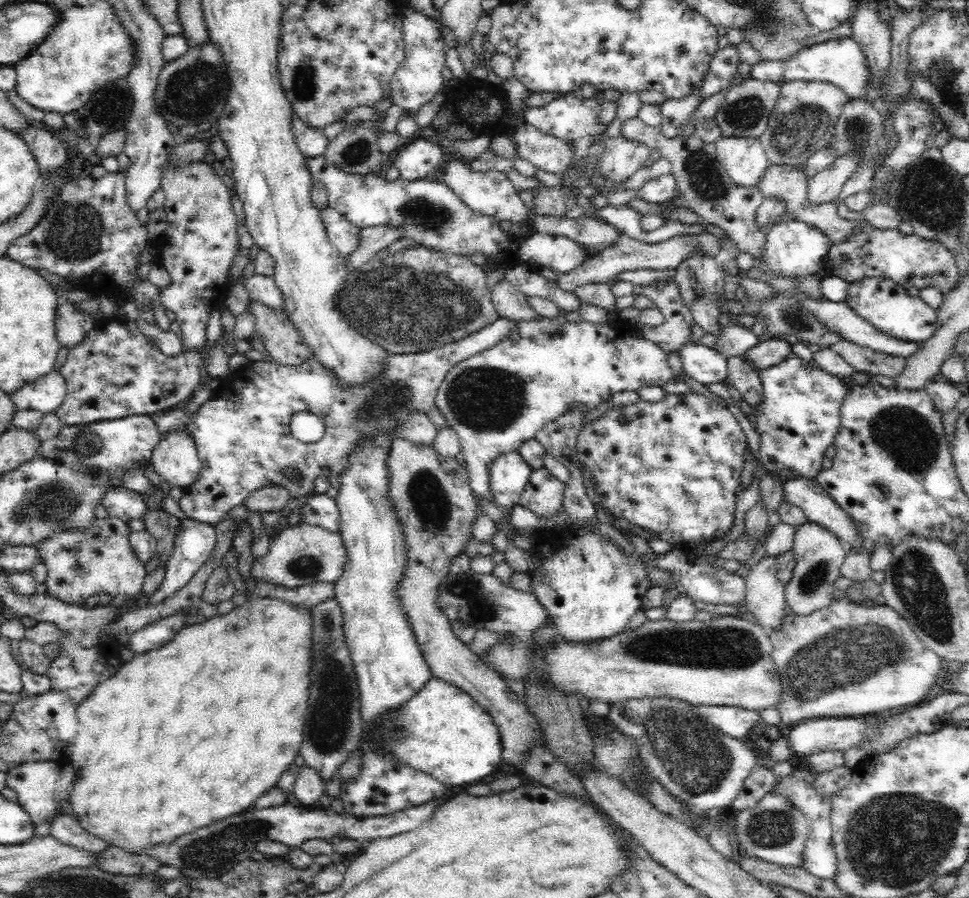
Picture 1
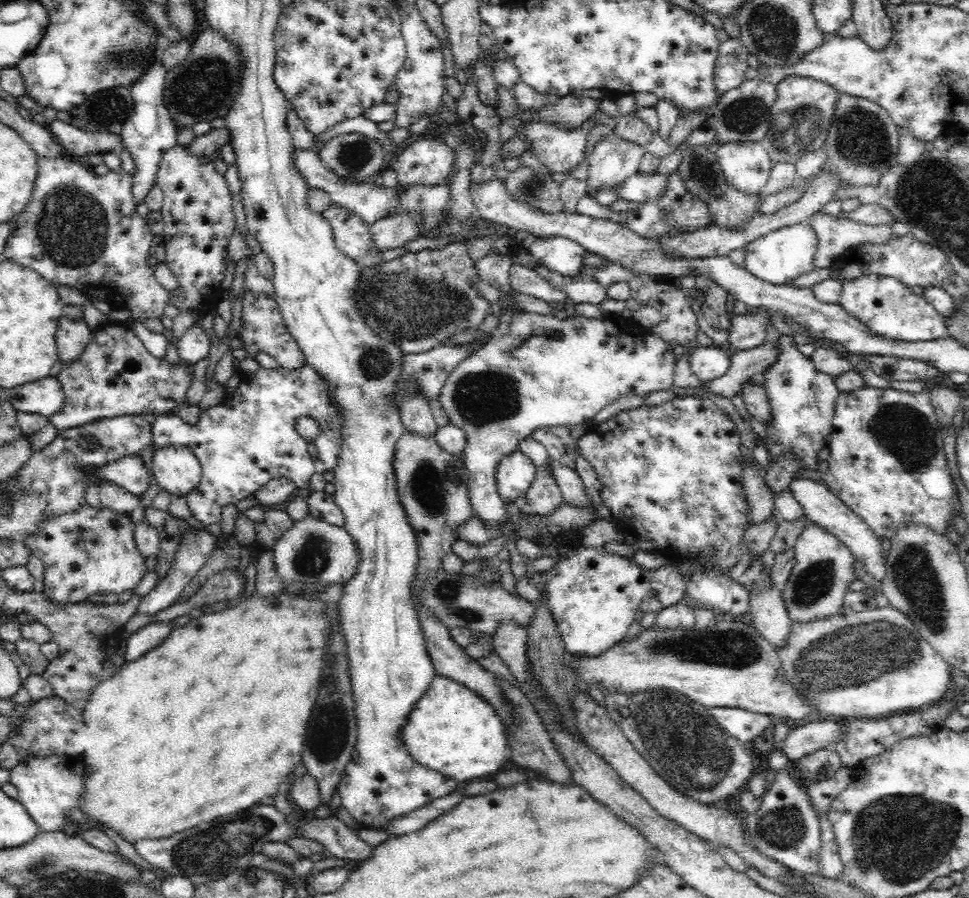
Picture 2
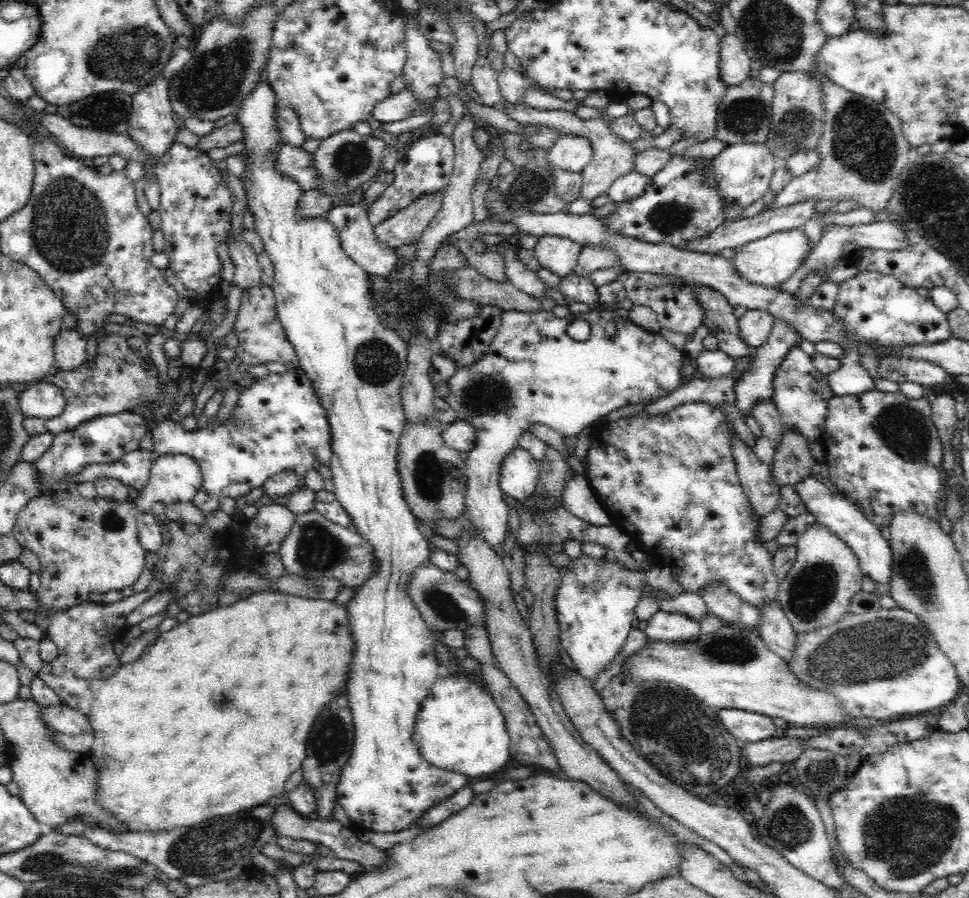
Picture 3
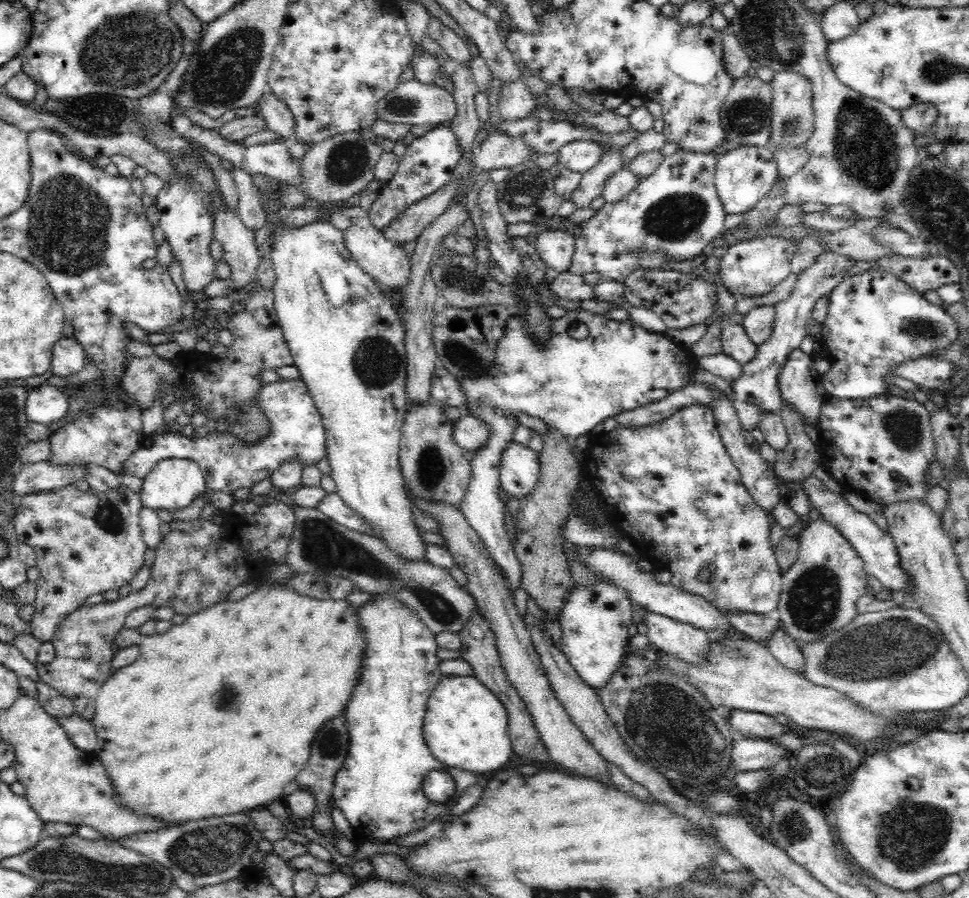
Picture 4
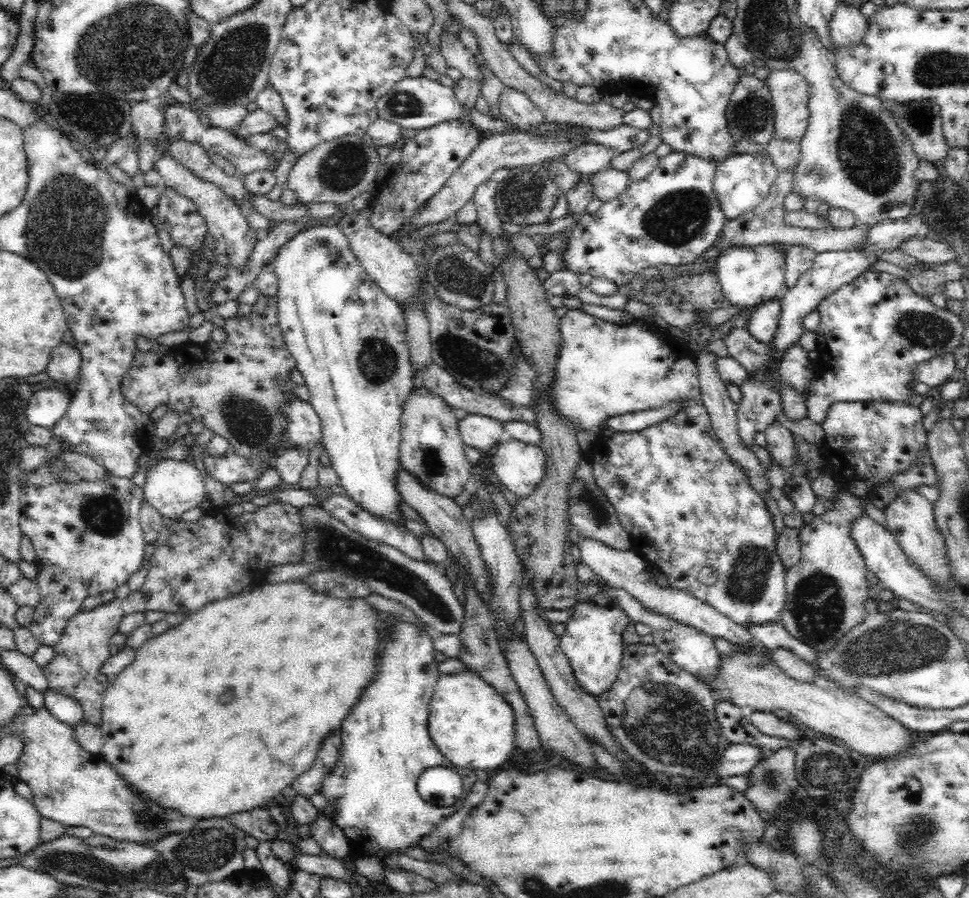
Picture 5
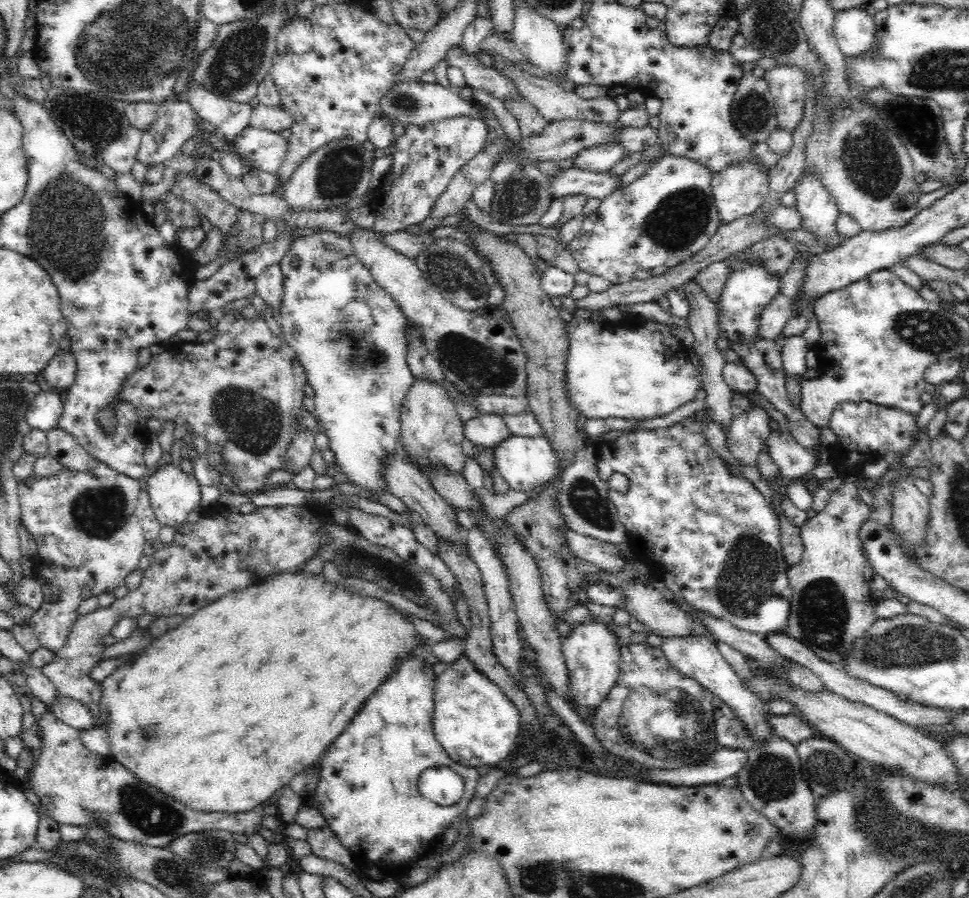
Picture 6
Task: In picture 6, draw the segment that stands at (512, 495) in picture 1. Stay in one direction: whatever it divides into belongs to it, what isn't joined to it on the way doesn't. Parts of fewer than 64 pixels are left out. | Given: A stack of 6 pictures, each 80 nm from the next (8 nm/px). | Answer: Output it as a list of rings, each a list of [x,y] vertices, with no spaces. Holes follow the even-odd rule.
[[[511,436],[496,446],[494,452],[494,465],[500,476],[508,483],[510,490],[515,492],[532,492],[532,490],[546,485],[558,474],[558,455],[555,455],[554,447],[551,446],[547,436],[538,438],[521,438]]]

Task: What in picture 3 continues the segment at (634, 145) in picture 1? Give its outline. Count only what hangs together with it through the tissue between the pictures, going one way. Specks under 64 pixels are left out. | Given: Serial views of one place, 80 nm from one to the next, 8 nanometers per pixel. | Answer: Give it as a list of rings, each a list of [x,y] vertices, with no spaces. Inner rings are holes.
[[[516,102],[516,104],[508,104],[506,108],[498,106],[500,110],[505,112],[510,118],[520,122],[522,125],[544,125],[550,128],[558,129],[562,134],[576,134],[588,138],[593,146],[593,157],[590,162],[581,170],[583,180],[581,196],[592,200],[596,196],[600,196],[607,192],[613,185],[613,182],[621,176],[627,175],[634,171],[635,158],[638,152],[635,152],[632,143],[622,140],[616,136],[606,122],[601,119],[580,119],[575,113],[561,110],[536,110],[528,107],[524,102]]]

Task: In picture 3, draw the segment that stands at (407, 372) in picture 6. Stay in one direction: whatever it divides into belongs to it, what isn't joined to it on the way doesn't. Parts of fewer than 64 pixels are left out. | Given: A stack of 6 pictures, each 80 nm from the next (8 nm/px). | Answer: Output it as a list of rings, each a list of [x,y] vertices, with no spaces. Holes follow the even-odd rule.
[[[266,68],[261,69],[261,82],[257,88],[242,101],[242,105],[238,106],[233,115],[235,116],[234,123],[240,124],[242,127],[242,142],[244,144],[244,150],[246,152],[240,154],[252,155],[248,160],[244,161],[244,174],[242,177],[243,186],[245,190],[245,200],[247,210],[254,217],[254,231],[257,232],[260,240],[263,242],[263,250],[273,264],[274,278],[270,285],[275,296],[275,303],[277,306],[277,312],[282,323],[284,332],[287,339],[294,347],[295,353],[298,357],[299,368],[308,376],[312,381],[315,388],[315,393],[318,395],[319,401],[322,403],[323,409],[327,413],[327,422],[330,423],[331,431],[331,450],[332,458],[330,462],[330,471],[332,471],[332,481],[334,483],[334,491],[336,501],[342,506],[342,509],[350,516],[350,527],[356,529],[358,533],[365,538],[366,541],[373,546],[377,556],[377,572],[374,572],[372,576],[366,578],[366,581],[362,585],[352,586],[352,598],[344,604],[348,608],[349,615],[349,629],[352,631],[352,637],[354,641],[353,648],[353,661],[349,664],[350,682],[348,682],[348,698],[350,698],[350,709],[352,711],[354,721],[354,744],[351,747],[351,755],[348,762],[343,766],[339,783],[337,786],[337,801],[343,806],[345,813],[351,824],[356,824],[360,828],[365,830],[372,830],[372,832],[400,832],[406,828],[410,828],[411,825],[416,825],[416,821],[421,817],[421,814],[428,810],[430,806],[436,805],[444,798],[452,796],[456,790],[460,790],[463,786],[466,786],[466,775],[456,776],[454,772],[442,769],[430,764],[424,757],[422,757],[416,743],[413,741],[414,722],[416,721],[418,711],[421,709],[422,702],[430,694],[430,688],[437,678],[442,674],[440,666],[437,661],[437,655],[434,654],[433,642],[434,634],[427,627],[426,621],[422,618],[420,611],[416,608],[414,601],[411,600],[410,595],[407,594],[407,586],[410,584],[412,574],[418,570],[419,567],[429,564],[429,555],[431,554],[429,548],[429,542],[426,541],[424,535],[414,519],[414,515],[410,513],[410,507],[405,502],[404,495],[402,493],[401,478],[397,473],[397,455],[399,452],[399,439],[403,436],[405,421],[405,413],[402,410],[401,403],[401,388],[403,382],[403,376],[407,369],[407,346],[402,339],[401,335],[395,330],[386,328],[384,323],[381,322],[380,310],[378,310],[377,303],[373,301],[372,290],[369,290],[369,278],[367,272],[359,266],[359,264],[351,259],[342,250],[341,243],[338,240],[338,233],[336,228],[328,222],[328,220],[322,217],[305,218],[297,212],[297,208],[300,202],[301,194],[304,192],[299,187],[297,182],[291,180],[291,178],[283,177],[275,168],[275,147],[279,146],[279,143],[284,143],[281,140],[280,133],[276,126],[276,113],[278,98],[271,89],[270,82],[267,81]]]

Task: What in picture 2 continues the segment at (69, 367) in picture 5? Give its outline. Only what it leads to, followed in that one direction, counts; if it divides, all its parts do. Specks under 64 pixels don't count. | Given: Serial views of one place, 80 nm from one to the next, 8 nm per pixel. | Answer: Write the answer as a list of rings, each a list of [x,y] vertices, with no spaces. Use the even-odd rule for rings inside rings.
[[[64,313],[55,332],[57,353],[63,364],[80,356],[80,352],[88,346],[92,338],[92,330],[89,329],[84,317],[68,318]]]

